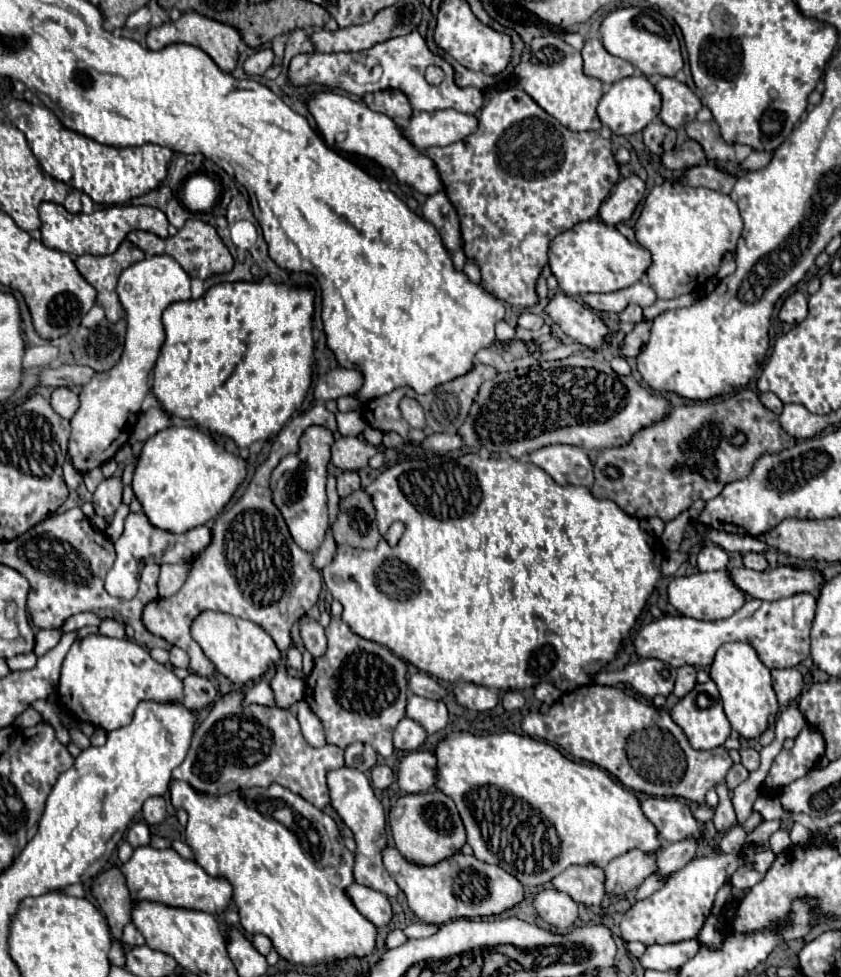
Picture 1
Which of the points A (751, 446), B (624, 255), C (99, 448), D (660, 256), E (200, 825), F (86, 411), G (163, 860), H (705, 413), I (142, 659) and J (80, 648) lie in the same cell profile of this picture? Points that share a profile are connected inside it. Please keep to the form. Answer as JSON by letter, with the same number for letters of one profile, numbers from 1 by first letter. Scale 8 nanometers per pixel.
{"A":1,"B":2,"C":3,"D":4,"E":5,"F":3,"G":6,"H":1,"I":7,"J":7}

